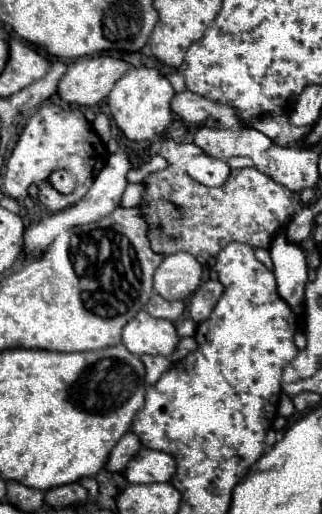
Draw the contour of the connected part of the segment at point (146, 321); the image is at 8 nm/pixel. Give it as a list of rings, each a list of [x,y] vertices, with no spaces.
[[[139,311],[131,321],[127,321],[121,339],[135,355],[169,355],[177,345],[173,323],[155,319],[147,311]]]

